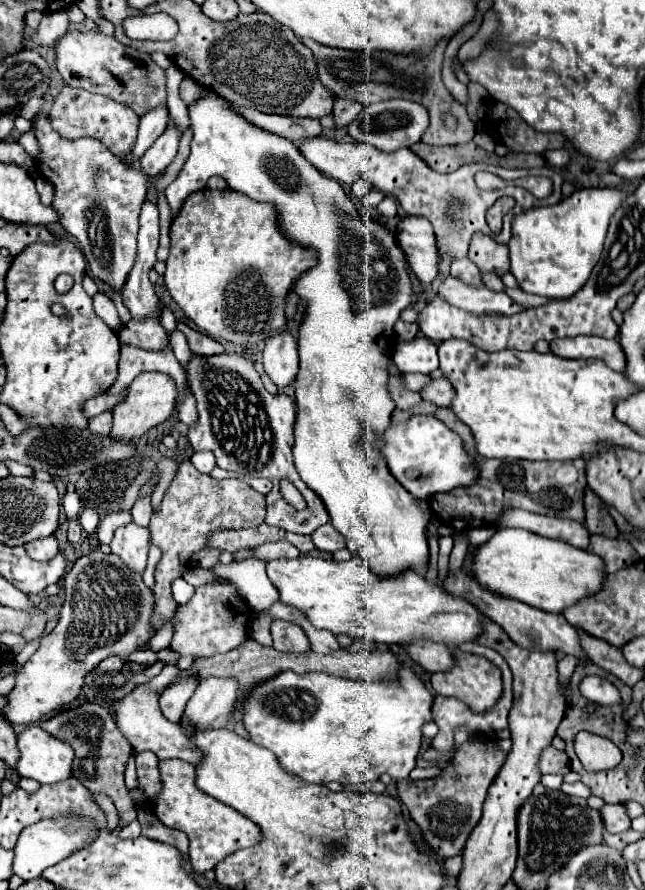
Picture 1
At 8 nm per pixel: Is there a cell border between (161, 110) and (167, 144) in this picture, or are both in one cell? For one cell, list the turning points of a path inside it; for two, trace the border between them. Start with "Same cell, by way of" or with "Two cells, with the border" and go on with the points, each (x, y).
Two cells, with the border (137, 165), (143, 153), (148, 151), (149, 147), (168, 129), (171, 121)

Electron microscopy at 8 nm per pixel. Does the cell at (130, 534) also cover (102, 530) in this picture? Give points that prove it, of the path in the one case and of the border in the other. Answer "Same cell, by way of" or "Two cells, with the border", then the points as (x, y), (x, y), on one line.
Two cells, with the border (110, 545), (112, 543), (115, 531), (119, 527), (128, 525), (130, 522), (132, 522)

